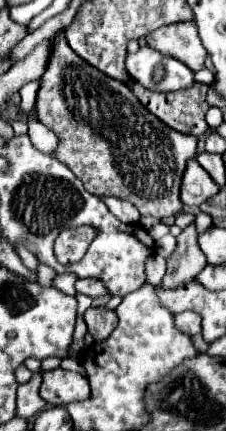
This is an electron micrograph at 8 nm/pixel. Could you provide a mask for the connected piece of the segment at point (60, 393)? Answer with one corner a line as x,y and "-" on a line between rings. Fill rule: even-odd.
61,367
43,373
43,383
39,393
51,405
67,405
73,401
89,399
91,395
89,381
85,375
75,371
65,371

